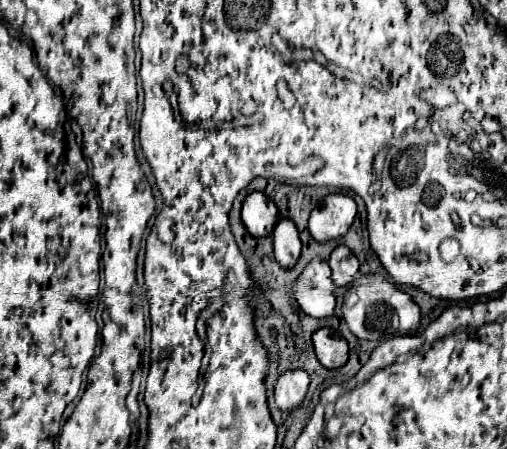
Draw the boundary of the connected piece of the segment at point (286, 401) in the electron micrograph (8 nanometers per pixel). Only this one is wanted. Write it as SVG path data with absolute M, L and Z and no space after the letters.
M290 370L282 374L274 388L276 406L282 412L294 412L302 408L306 392L308 392L308 384L310 384L310 378L304 370Z

